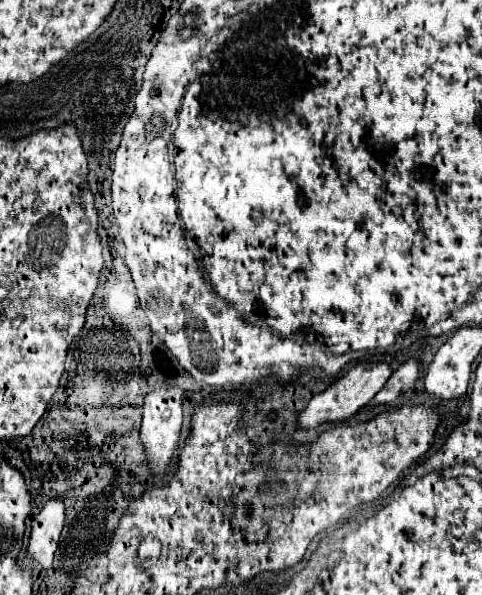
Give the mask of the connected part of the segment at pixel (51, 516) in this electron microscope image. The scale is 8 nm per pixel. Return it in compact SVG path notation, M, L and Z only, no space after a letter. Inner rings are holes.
M50 499L44 509L32 521L32 535L28 543L28 557L34 559L40 569L50 569L58 539L64 529L66 507L60 499Z

